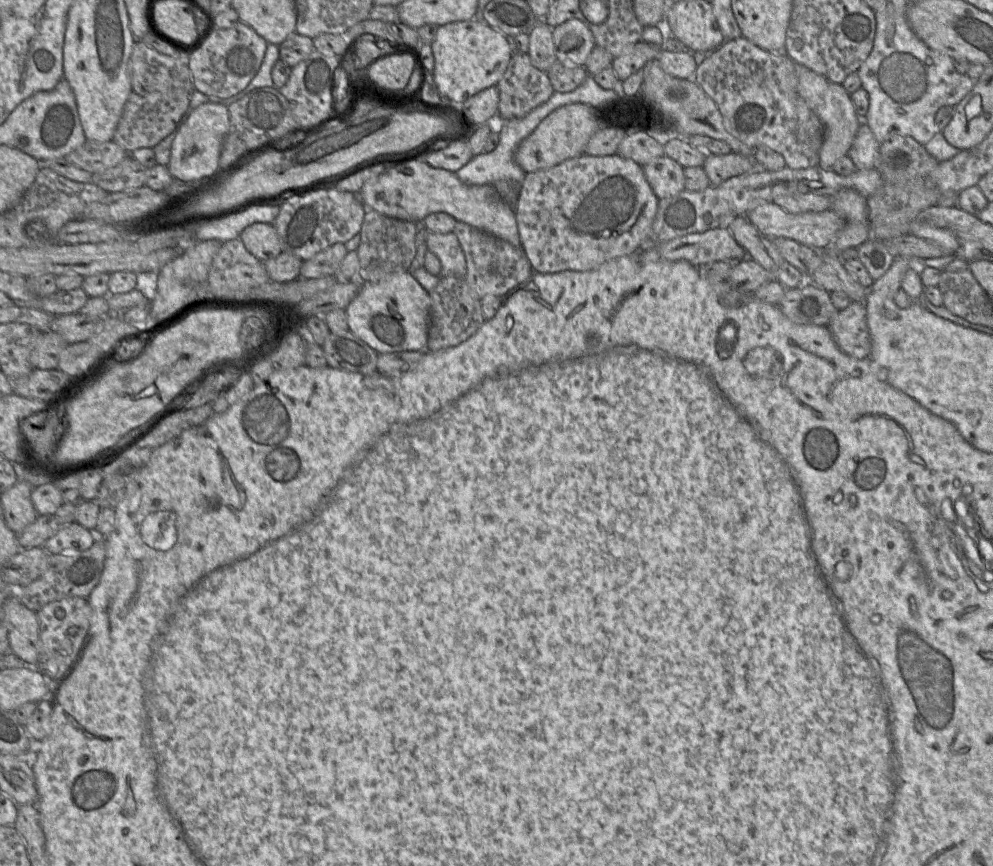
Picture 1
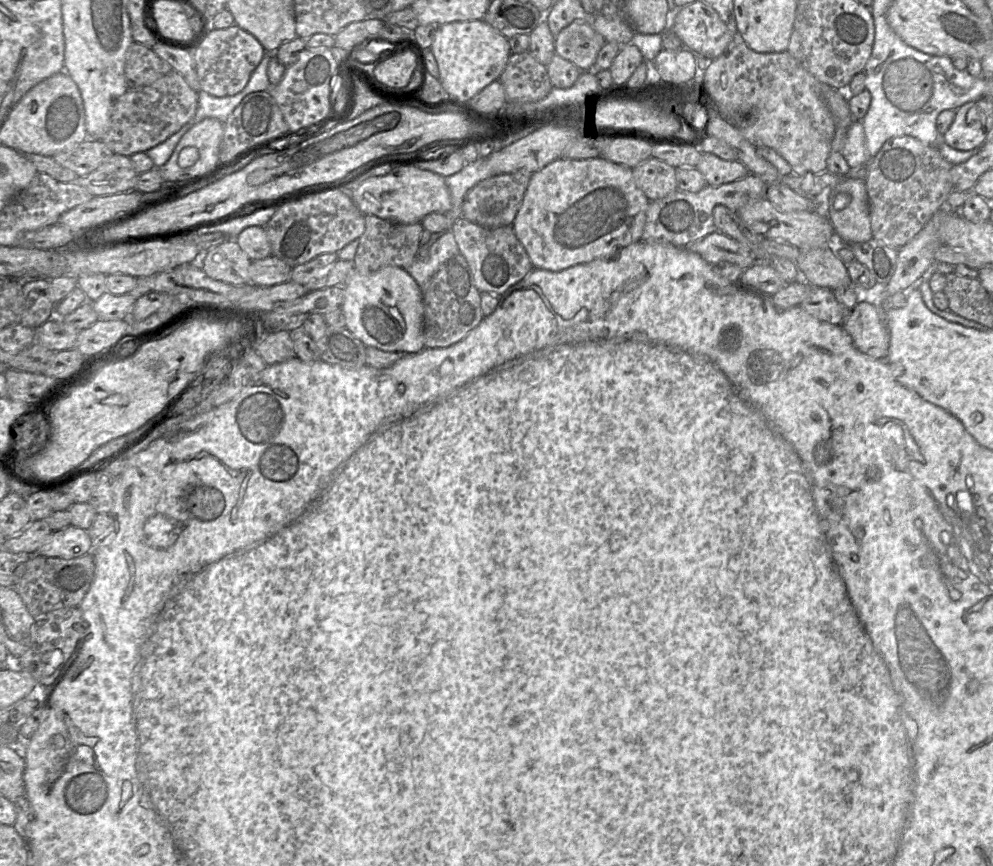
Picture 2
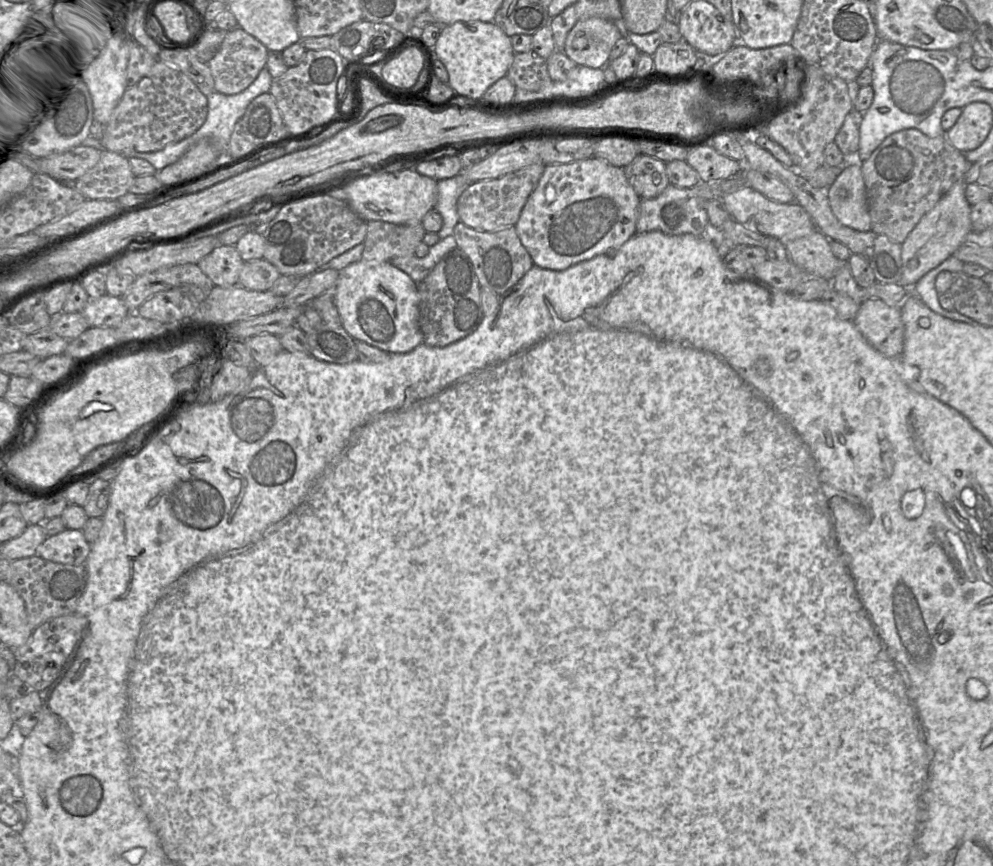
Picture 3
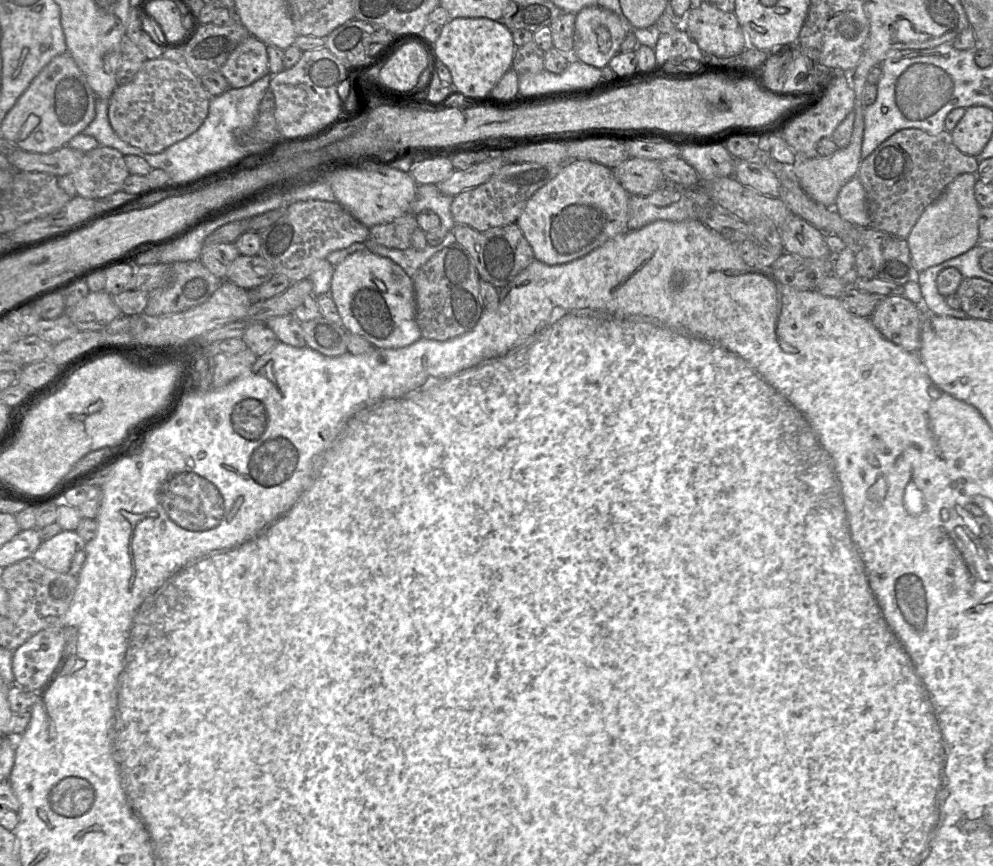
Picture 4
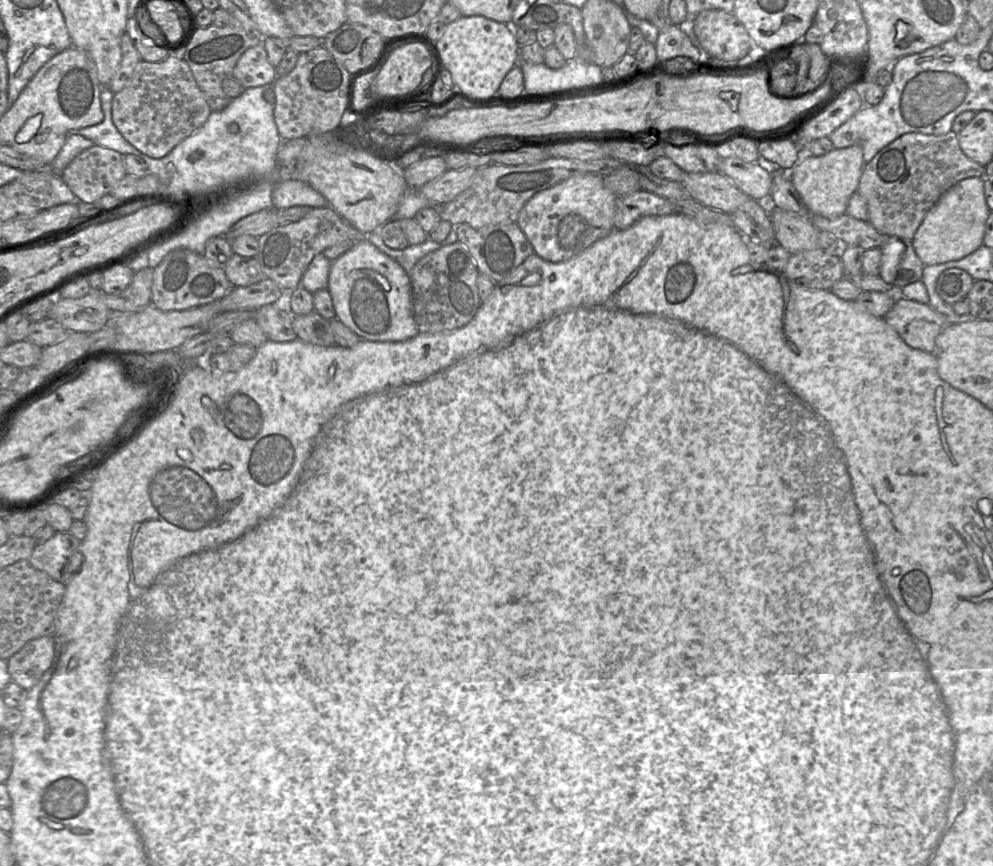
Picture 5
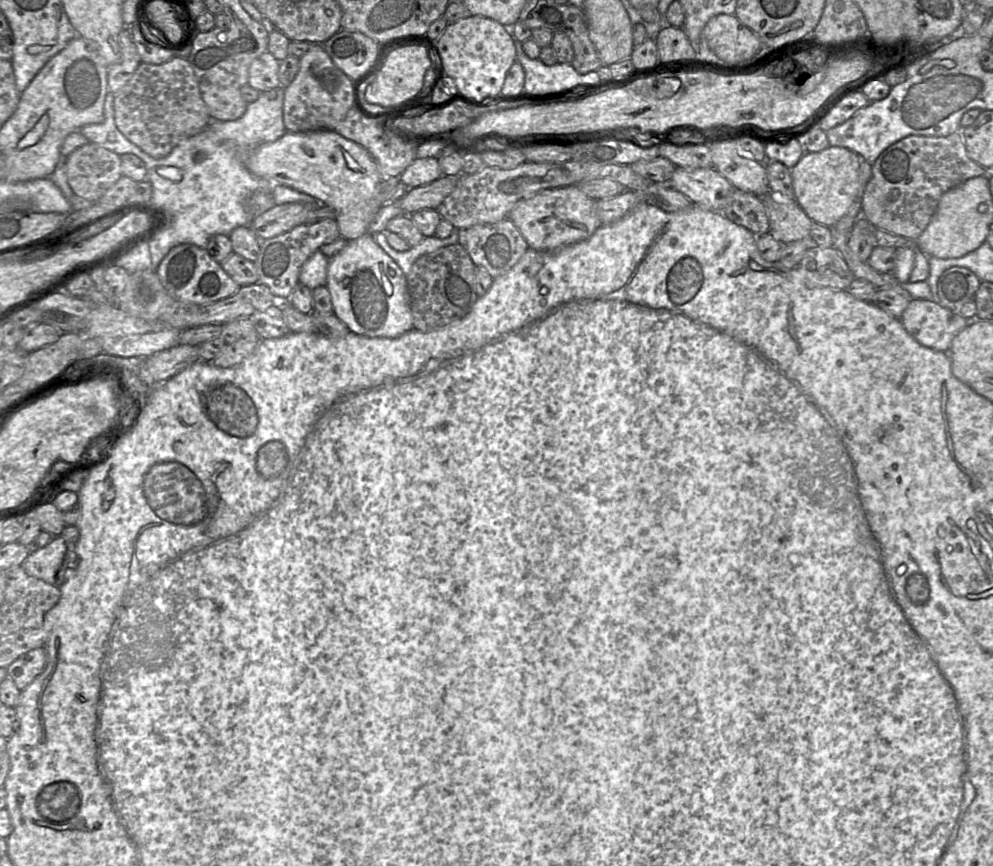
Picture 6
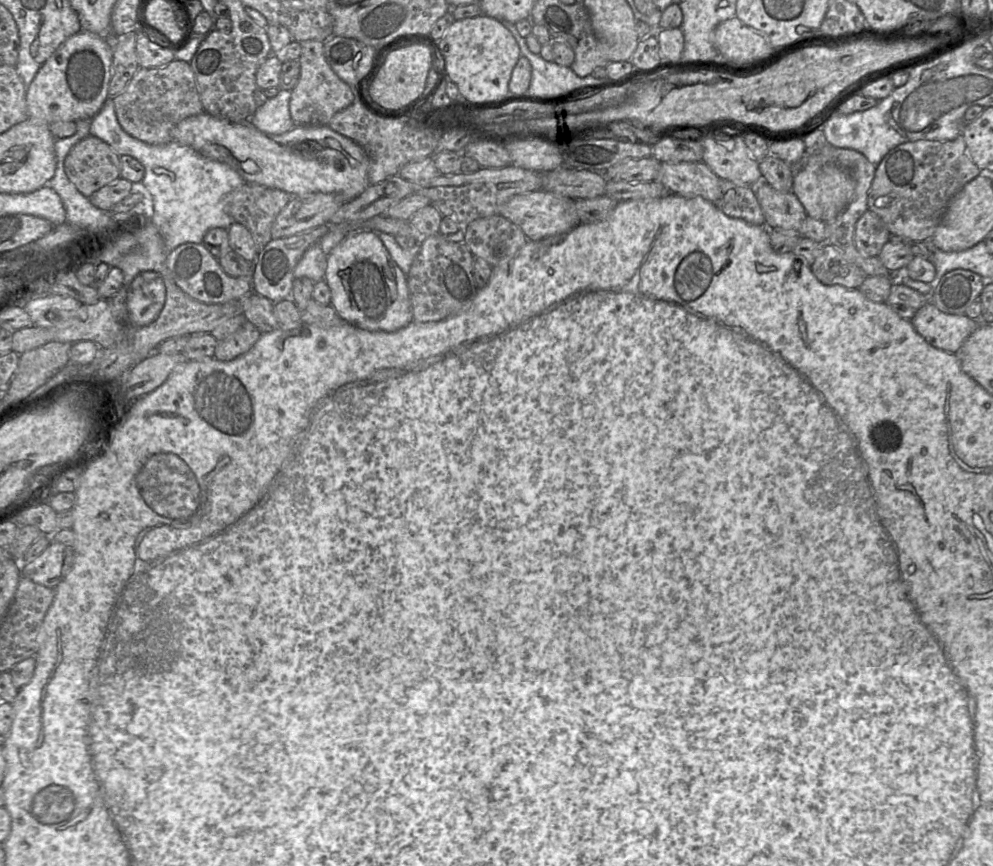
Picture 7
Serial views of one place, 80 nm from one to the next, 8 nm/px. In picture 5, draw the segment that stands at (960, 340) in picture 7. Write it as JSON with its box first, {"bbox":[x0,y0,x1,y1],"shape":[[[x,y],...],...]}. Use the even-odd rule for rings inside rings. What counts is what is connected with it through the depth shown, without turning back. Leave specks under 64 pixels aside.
{"bbox":[884,299,950,353],"shape":[[[899,299],[884,316],[907,345],[933,353],[938,335],[950,324],[947,318],[929,304]]]}

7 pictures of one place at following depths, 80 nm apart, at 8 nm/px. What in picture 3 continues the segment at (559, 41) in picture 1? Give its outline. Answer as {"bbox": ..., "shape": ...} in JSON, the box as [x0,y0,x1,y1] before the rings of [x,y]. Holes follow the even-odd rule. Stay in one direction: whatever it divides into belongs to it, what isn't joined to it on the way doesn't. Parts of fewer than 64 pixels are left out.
{"bbox":[563,17,622,69],"shape":[[[600,17],[580,19],[567,34],[563,52],[576,65],[602,69],[609,62],[609,53],[622,37],[613,21]]]}

